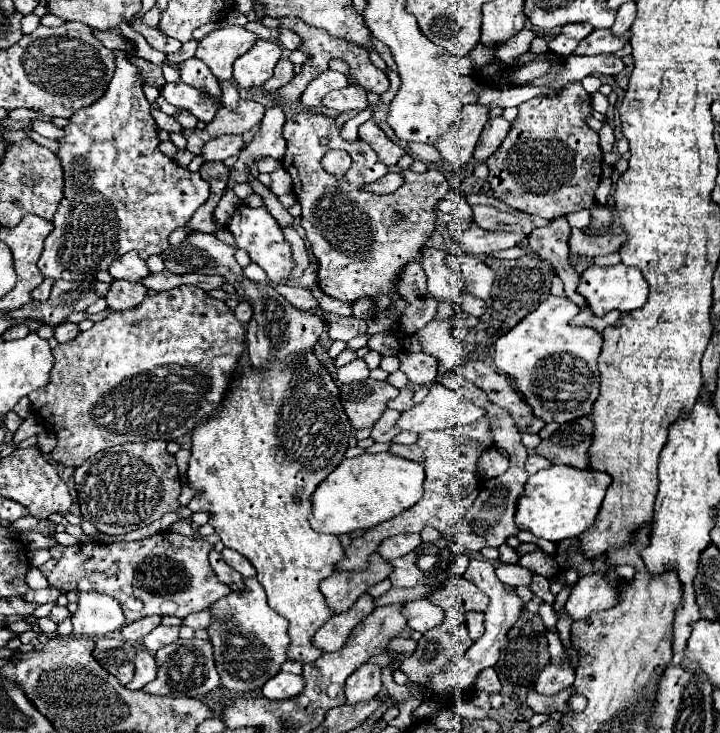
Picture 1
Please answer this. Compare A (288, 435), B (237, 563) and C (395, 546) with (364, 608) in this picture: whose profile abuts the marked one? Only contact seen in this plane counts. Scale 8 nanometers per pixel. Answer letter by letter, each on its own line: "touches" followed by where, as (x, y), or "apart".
A: touches (314, 634)
B: apart
C: apart

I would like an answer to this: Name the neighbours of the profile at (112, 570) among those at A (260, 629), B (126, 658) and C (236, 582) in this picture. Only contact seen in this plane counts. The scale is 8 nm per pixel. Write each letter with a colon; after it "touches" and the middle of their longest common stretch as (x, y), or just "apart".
A: touches (218, 599)
B: apart
C: touches (215, 574)

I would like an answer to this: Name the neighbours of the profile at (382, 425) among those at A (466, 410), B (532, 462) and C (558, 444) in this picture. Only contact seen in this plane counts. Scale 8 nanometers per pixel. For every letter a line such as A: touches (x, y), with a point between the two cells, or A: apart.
A: touches (396, 422)
B: apart
C: apart

